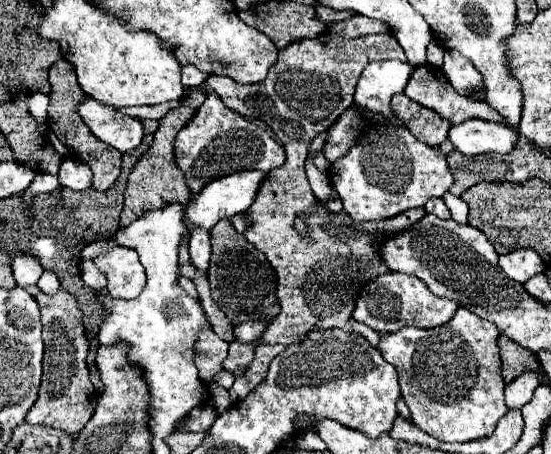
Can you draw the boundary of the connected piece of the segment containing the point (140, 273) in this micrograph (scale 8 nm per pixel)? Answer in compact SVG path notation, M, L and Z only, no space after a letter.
M125 246L113 248L109 254L97 256L95 264L107 274L107 290L113 298L137 298L145 286L145 268L137 252Z

